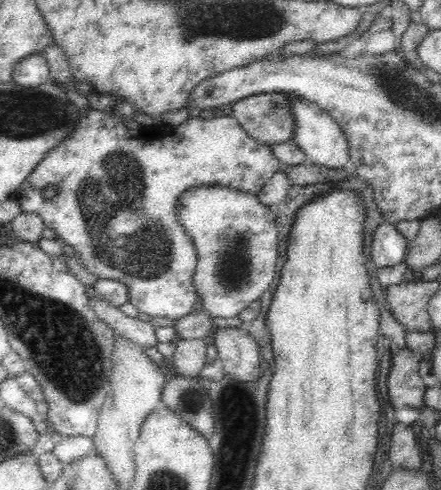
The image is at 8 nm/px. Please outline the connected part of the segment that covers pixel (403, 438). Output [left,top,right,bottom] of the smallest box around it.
[389,421,423,469]

